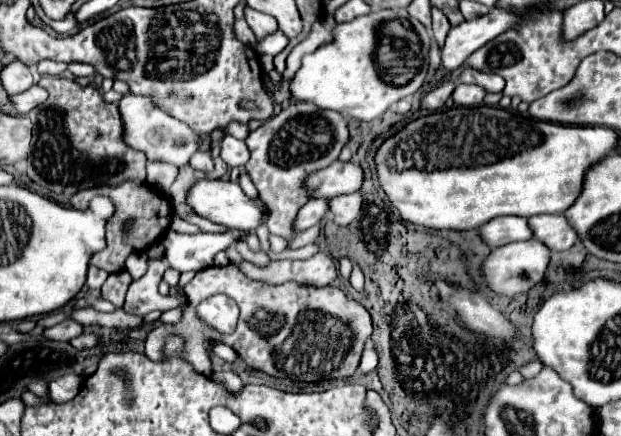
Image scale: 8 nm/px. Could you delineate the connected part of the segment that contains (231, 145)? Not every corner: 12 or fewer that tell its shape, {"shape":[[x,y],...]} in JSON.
{"shape":[[226,135],[220,159],[228,167],[244,167],[250,153],[244,141]]}

